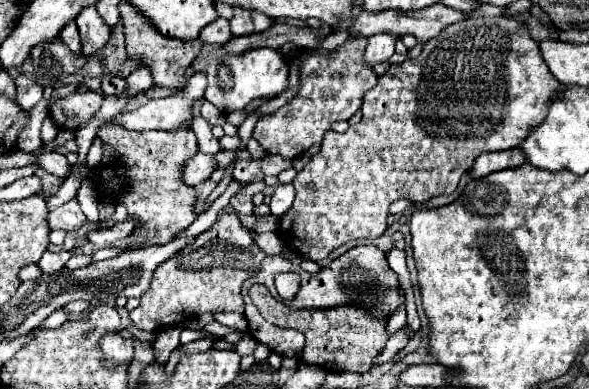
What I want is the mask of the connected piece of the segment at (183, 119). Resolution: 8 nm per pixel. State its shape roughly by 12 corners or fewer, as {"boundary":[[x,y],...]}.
{"boundary":[[205,72],[185,90],[149,100],[111,122],[127,130],[175,130],[193,122]]}

